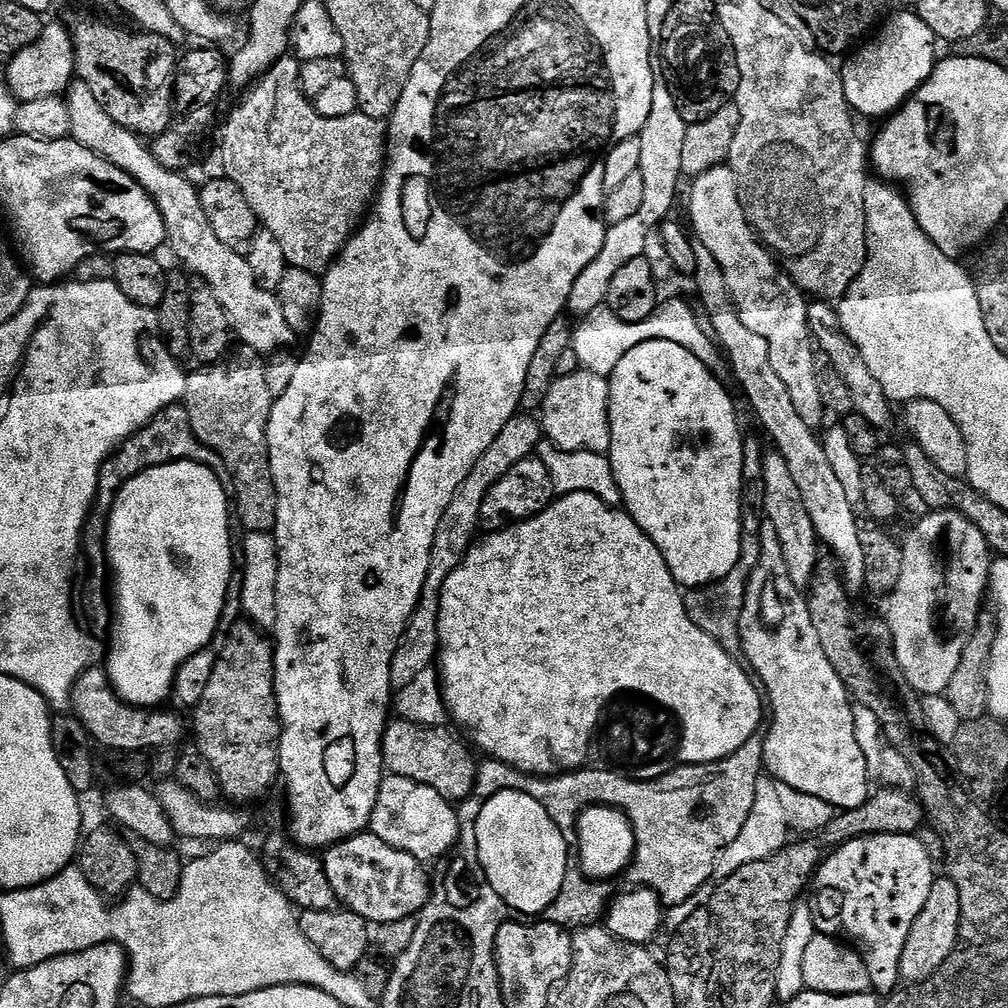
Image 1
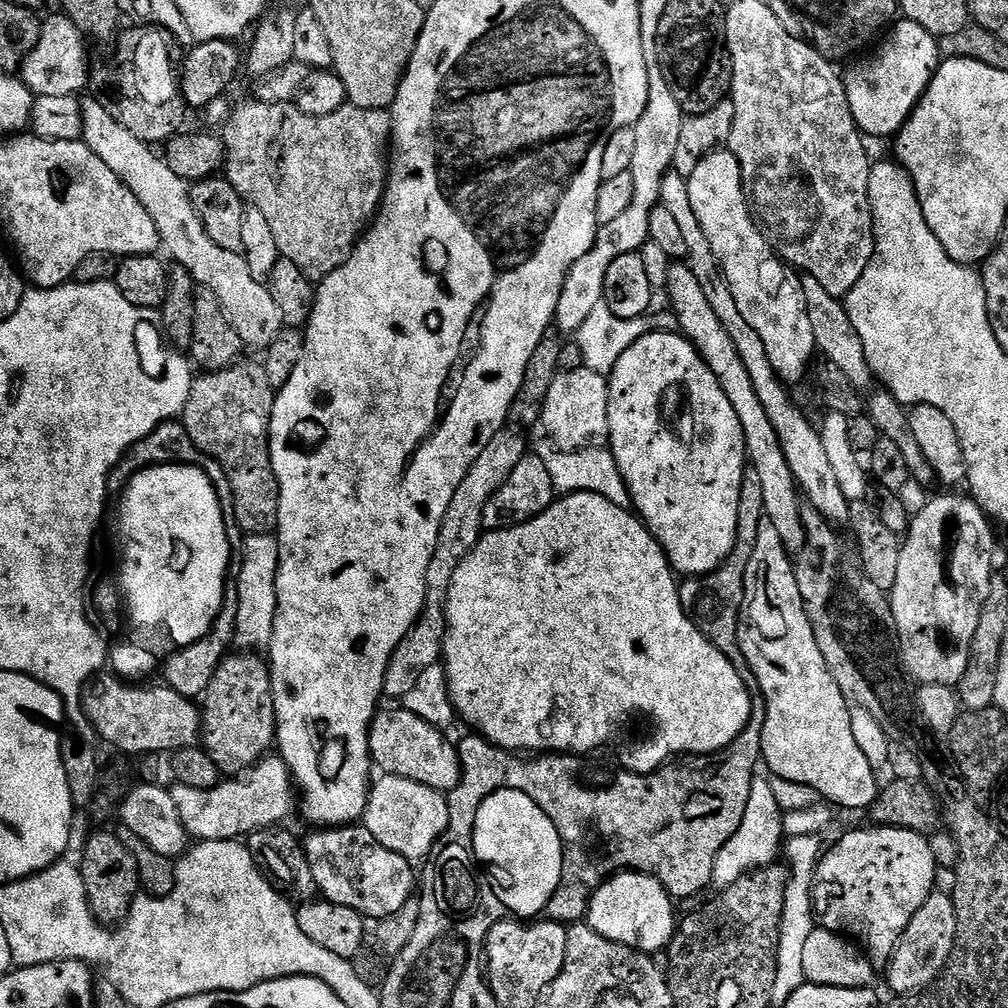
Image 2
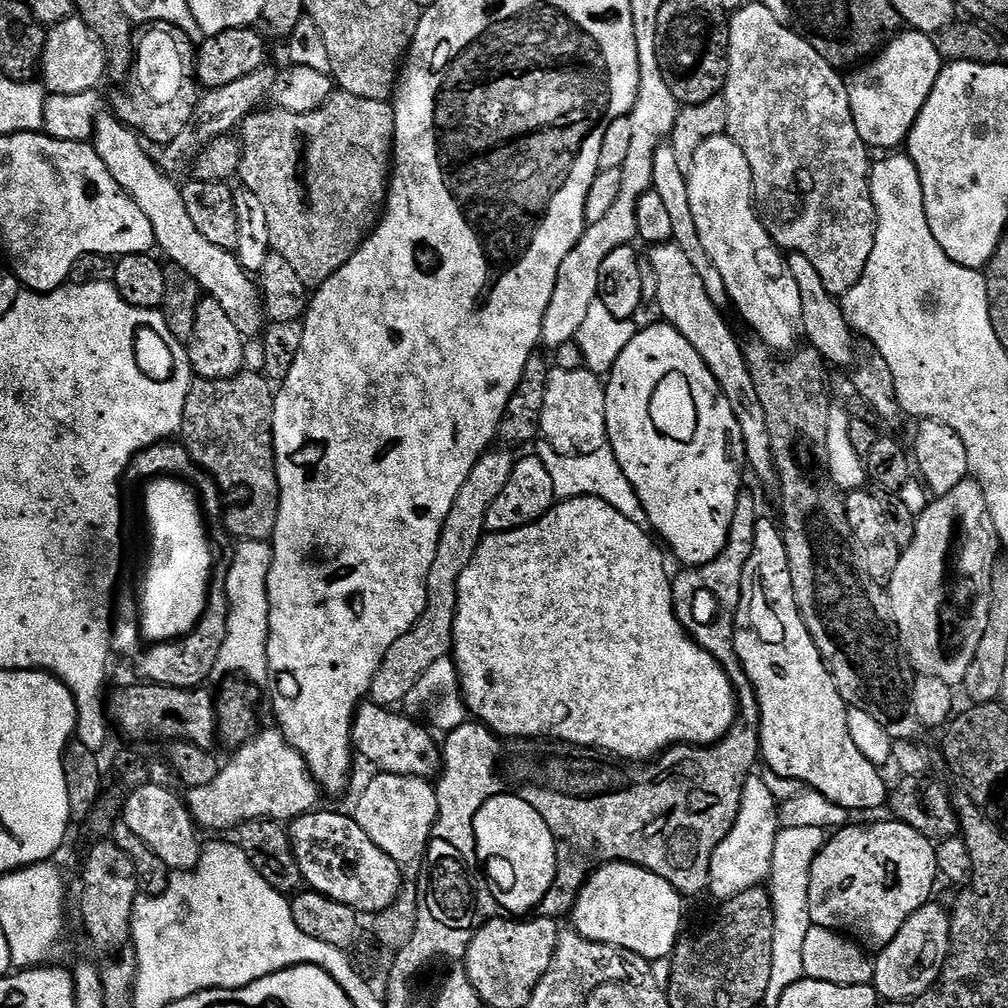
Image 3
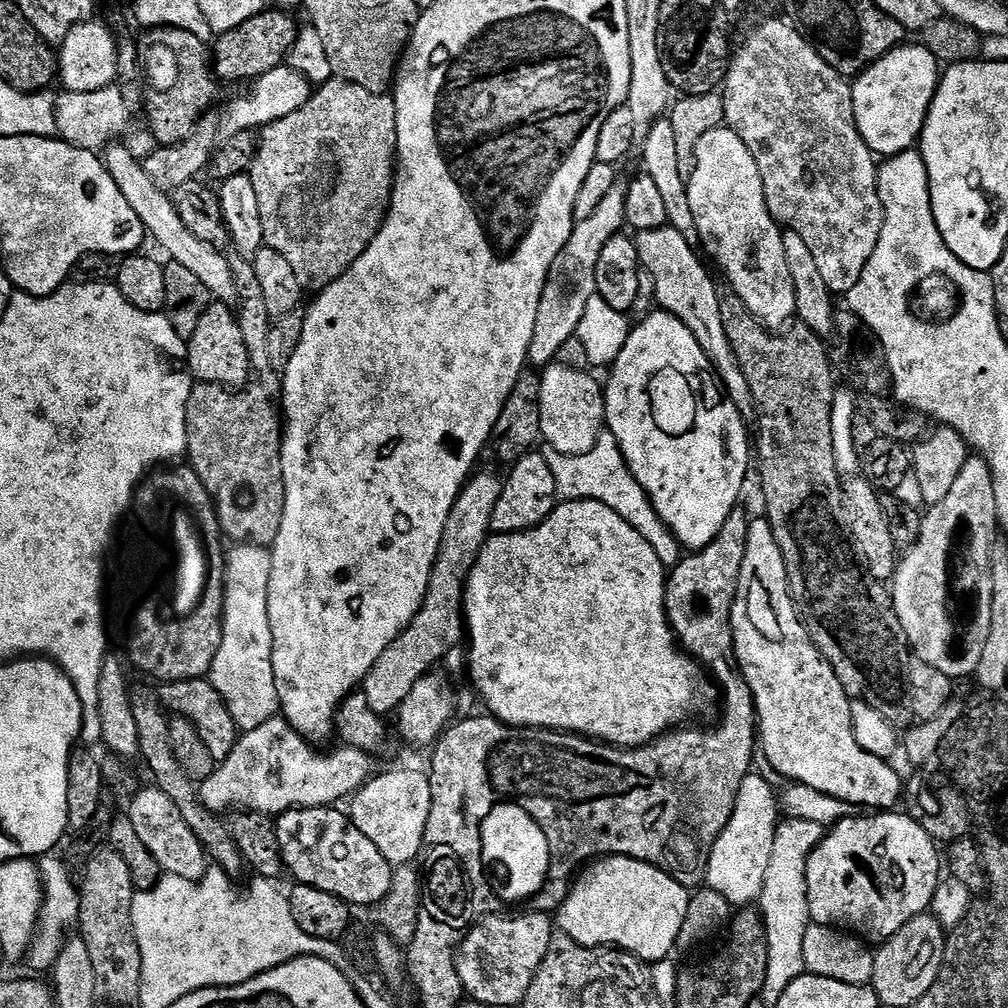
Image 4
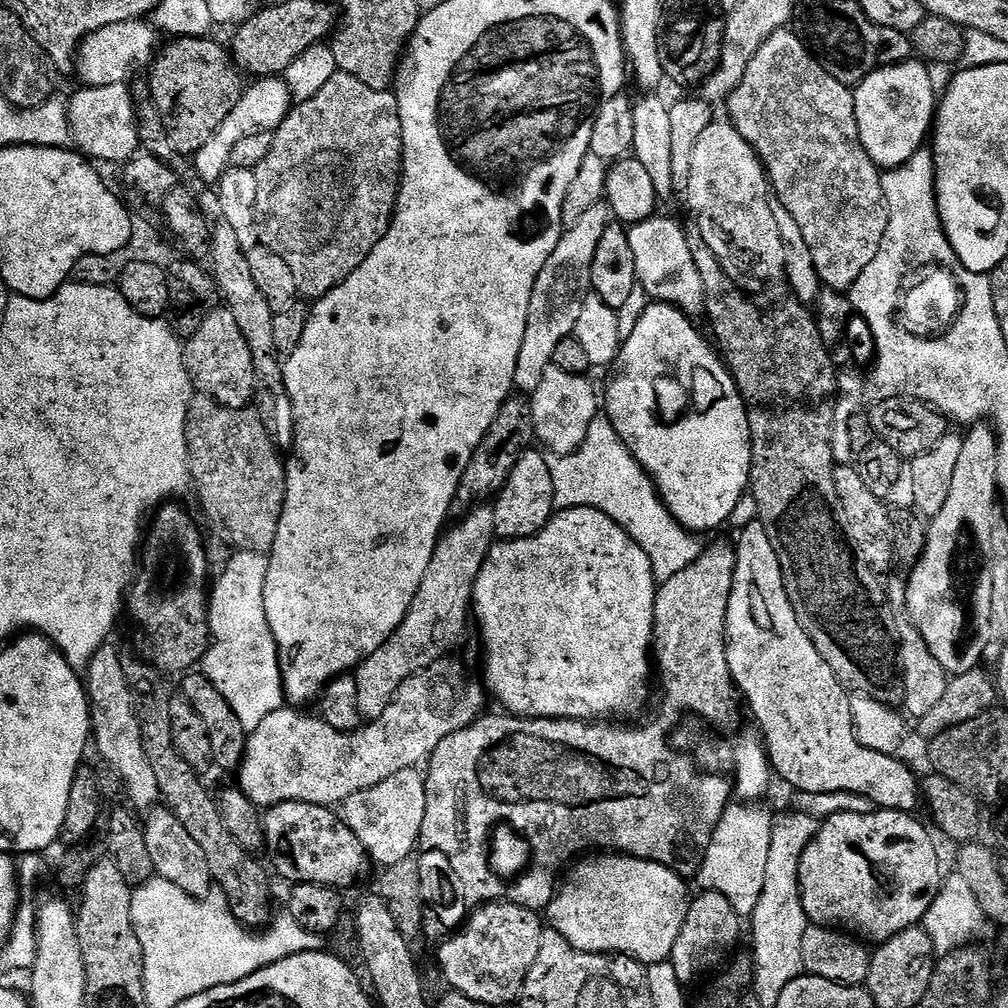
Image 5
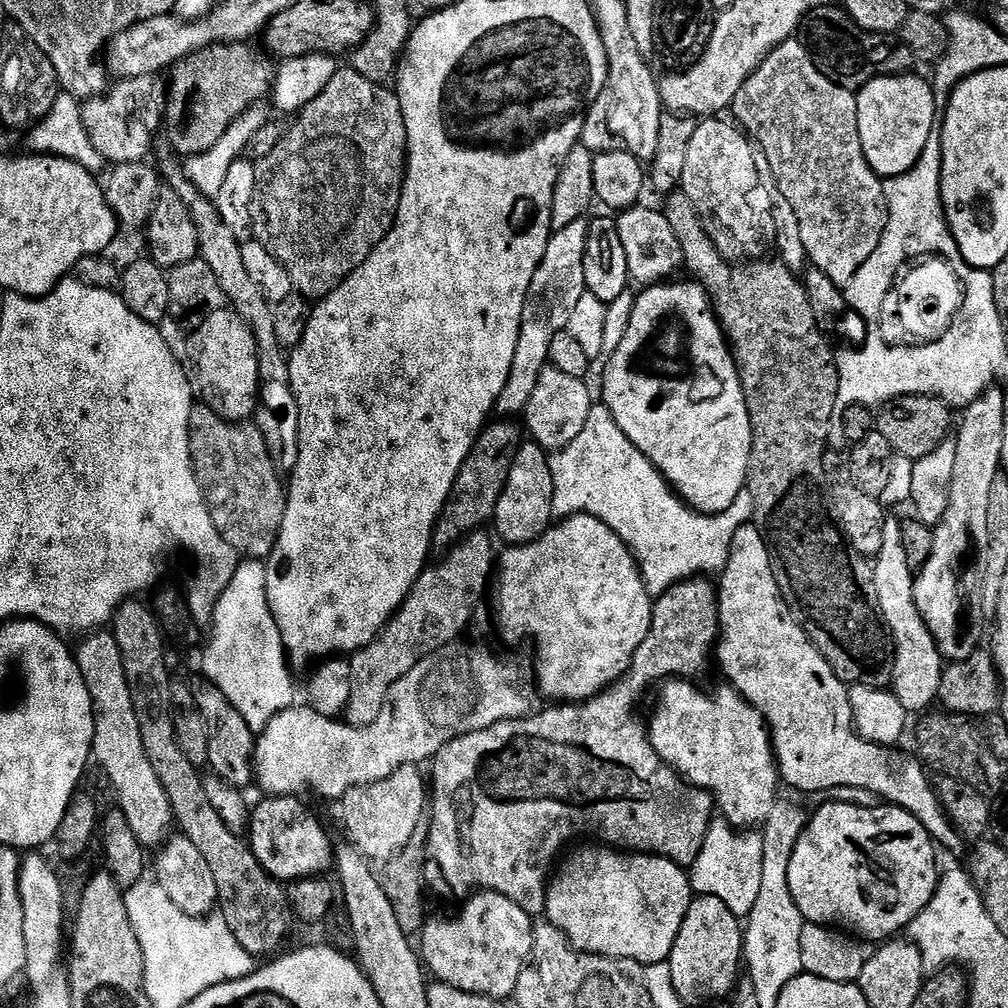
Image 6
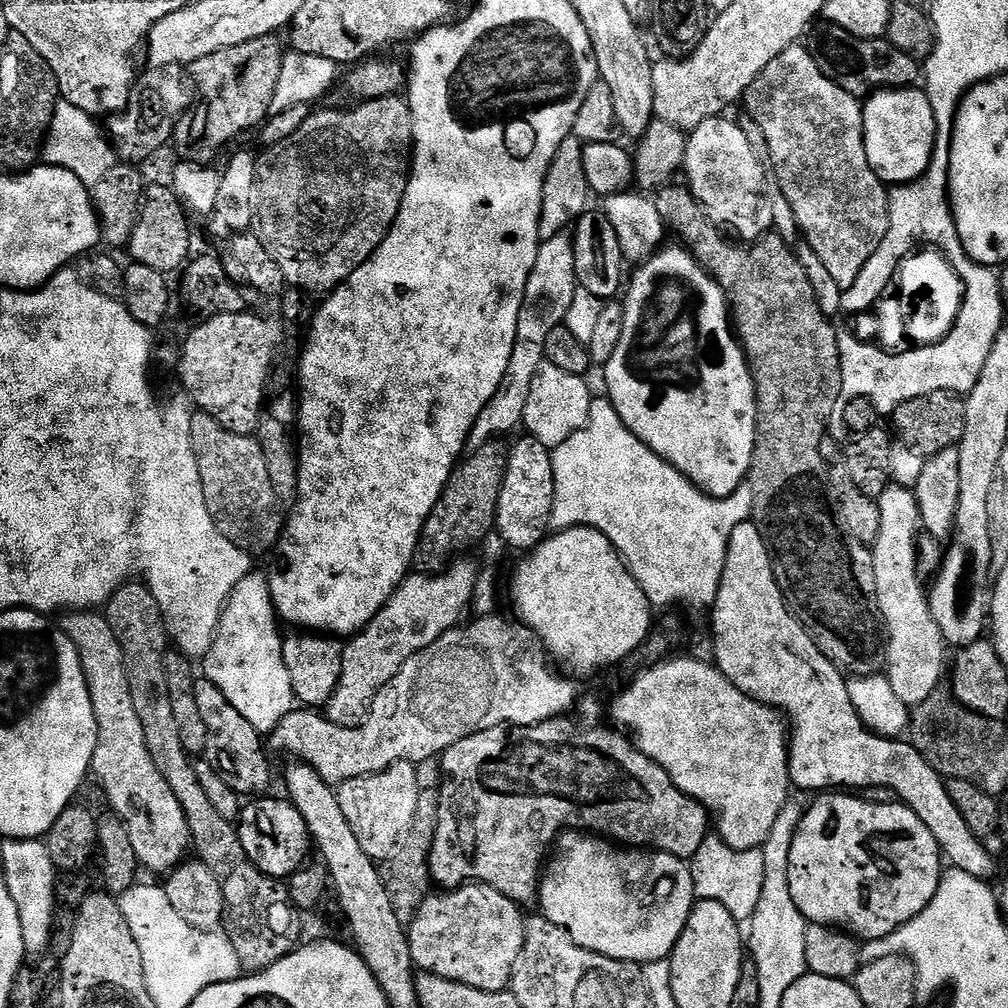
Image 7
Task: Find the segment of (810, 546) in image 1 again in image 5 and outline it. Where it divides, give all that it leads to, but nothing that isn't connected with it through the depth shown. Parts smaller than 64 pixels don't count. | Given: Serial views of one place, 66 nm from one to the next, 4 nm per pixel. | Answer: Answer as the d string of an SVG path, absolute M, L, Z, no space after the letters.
M657 214L646 218L642 222L631 225L628 228L630 238L630 250L634 253L634 270L639 287L646 290L646 294L653 301L662 304L674 304L678 308L683 308L689 314L703 313L704 309L704 287L702 277L698 274L698 266L694 262L694 257L690 254L690 242L684 233L685 225L679 224L676 220L671 220L668 216Z

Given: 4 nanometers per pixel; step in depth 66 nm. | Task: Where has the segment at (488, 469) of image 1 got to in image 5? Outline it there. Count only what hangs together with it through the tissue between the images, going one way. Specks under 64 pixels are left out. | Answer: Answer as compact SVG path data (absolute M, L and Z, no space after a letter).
M485 502L473 508L472 511L463 513L457 520L460 521L456 525L453 523L437 542L432 561L426 570L426 578L422 578L422 586L418 586L418 594L414 602L410 602L410 610L402 626L398 626L398 630L394 630L392 637L378 650L374 650L374 654L366 657L360 667L355 669L358 710L365 721L371 722L386 714L386 706L390 706L390 702L395 698L398 686L402 686L402 682L406 682L414 674L426 670L426 666L445 659L451 653L448 651L463 638L464 627L467 626L468 620L470 624L474 586L486 562L486 554L490 554L498 537L494 530L494 510L491 503Z

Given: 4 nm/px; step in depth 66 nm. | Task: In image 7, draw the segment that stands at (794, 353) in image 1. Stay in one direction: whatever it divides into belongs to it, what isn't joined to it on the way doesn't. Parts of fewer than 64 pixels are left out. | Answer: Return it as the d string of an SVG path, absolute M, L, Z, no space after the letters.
M728 118L707 120L691 129L682 172L683 175L688 175L686 183L706 210L710 222L714 222L717 228L729 238L735 238L740 242L751 242L773 231L774 210L770 210L770 202L767 201L764 189L766 168L765 165L760 164L758 157L752 156L750 143L746 140L739 123L735 119L733 121L724 119Z

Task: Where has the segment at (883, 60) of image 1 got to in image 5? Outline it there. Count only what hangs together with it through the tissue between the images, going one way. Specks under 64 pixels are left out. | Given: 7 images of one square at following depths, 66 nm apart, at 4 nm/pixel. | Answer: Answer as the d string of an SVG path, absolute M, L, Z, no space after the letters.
M919 59L903 60L901 64L891 64L889 68L879 67L871 72L861 84L854 88L854 114L858 122L858 134L866 154L876 163L877 168L887 170L906 163L919 148L925 147L934 128L934 117L938 107L938 92L932 85L929 65Z

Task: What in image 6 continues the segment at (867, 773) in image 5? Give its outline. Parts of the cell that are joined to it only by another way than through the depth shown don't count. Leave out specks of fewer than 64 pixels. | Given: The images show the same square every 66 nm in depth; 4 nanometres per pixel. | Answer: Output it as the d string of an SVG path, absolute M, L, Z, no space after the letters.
M749 522L744 524L738 530L738 534L734 534L734 542L732 543L732 552L728 555L728 565L725 566L723 572L718 576L718 595L720 597L720 638L718 641L718 664L720 660L720 668L728 675L727 683L735 688L745 700L748 700L753 706L763 714L765 722L768 723L768 730L772 734L772 750L776 753L776 766L780 773L781 781L785 785L788 784L792 788L797 788L800 792L811 794L822 790L830 790L831 787L838 786L854 786L863 790L870 790L876 794L880 794L884 802L889 805L906 810L914 818L918 818L918 822L922 822L922 826L932 836L933 841L941 849L944 848L948 852L960 852L966 847L966 841L960 832L950 822L947 812L940 804L940 795L937 794L933 781L928 781L930 772L927 767L915 755L912 756L908 752L899 752L901 749L896 746L885 746L882 744L872 744L869 740L861 738L860 733L856 731L855 724L852 723L852 711L850 710L850 698L848 697L848 688L836 677L834 670L826 662L826 658L816 648L815 642L809 638L804 632L804 627L800 621L792 614L784 595L780 593L780 587L776 581L776 569L772 562L772 550L768 546L767 540L756 527L755 523Z

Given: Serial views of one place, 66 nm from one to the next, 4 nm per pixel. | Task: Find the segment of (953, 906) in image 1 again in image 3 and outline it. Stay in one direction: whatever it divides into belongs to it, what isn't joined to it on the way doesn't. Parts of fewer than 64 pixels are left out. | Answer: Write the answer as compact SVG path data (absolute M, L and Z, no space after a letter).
M936 903L923 904L914 914L910 914L902 930L894 934L885 948L879 949L874 960L876 969L871 985L881 1001L914 1000L940 977L952 945L952 918L947 907Z

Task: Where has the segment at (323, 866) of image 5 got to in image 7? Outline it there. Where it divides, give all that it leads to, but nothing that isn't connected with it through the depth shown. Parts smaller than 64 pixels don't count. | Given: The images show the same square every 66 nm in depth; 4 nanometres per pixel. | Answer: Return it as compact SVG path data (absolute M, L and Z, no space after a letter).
M268 798L253 799L241 807L238 831L242 850L246 850L250 862L254 862L259 872L265 872L267 876L287 878L309 859L308 847L311 849L314 841L308 835L308 827L302 814L298 814L291 800L264 799Z

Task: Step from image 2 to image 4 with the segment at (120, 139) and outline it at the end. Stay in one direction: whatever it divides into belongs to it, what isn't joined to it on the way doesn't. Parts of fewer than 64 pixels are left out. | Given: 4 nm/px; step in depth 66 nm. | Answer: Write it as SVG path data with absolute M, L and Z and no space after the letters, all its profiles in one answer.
M113 142L103 149L102 159L114 182L118 182L118 190L122 190L122 198L130 202L134 214L138 214L138 218L144 223L147 235L151 239L153 236L160 243L161 250L168 255L167 259L178 266L186 266L186 270L191 270L217 301L235 301L237 299L235 280L229 257L221 249L212 248L206 242L194 238L194 234L186 230L186 222L182 222L171 195L162 191L154 182L150 182L150 176L146 174L138 156L136 160L135 154L124 145L124 142Z

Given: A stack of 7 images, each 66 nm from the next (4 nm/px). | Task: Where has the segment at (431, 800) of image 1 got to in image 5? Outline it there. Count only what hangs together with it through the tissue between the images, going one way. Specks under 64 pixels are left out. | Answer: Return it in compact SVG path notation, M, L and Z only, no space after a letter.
M419 767L398 770L398 774L386 778L386 782L378 782L378 786L370 786L370 790L362 790L344 800L342 819L354 830L373 865L380 864L381 869L386 869L394 866L394 862L409 859L417 851L422 818L426 818L424 777Z

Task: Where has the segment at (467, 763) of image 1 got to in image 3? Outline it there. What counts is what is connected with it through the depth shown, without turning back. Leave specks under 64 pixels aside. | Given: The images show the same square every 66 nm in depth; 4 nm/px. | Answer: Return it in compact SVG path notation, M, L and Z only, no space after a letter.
M371 702L361 704L356 711L354 725L354 748L364 760L369 760L380 772L389 772L399 776L417 776L423 780L439 777L442 771L442 748L426 729L420 725L419 719L405 715L403 711L383 708Z

